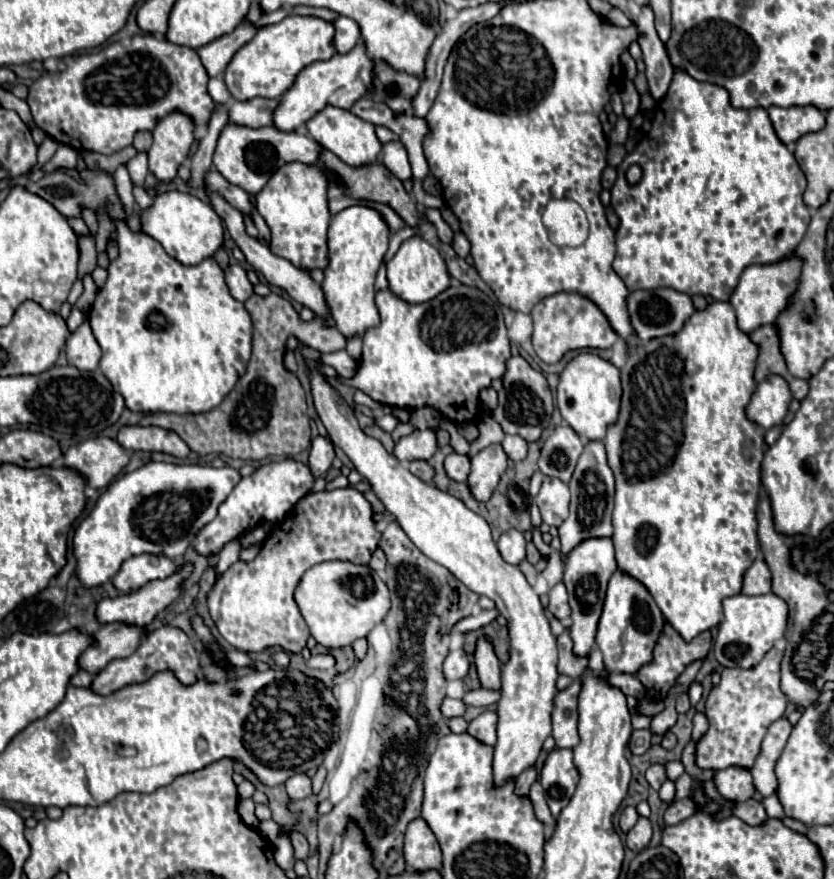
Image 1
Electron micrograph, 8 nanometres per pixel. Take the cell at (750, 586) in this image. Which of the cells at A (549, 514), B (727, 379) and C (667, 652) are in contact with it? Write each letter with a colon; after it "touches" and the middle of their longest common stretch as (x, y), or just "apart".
A: apart
B: touches (746, 571)
C: apart

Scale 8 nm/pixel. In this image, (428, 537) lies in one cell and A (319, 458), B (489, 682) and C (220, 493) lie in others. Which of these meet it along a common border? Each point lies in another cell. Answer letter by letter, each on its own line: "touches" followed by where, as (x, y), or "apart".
A: touches (331, 440)
B: touches (501, 677)
C: apart

